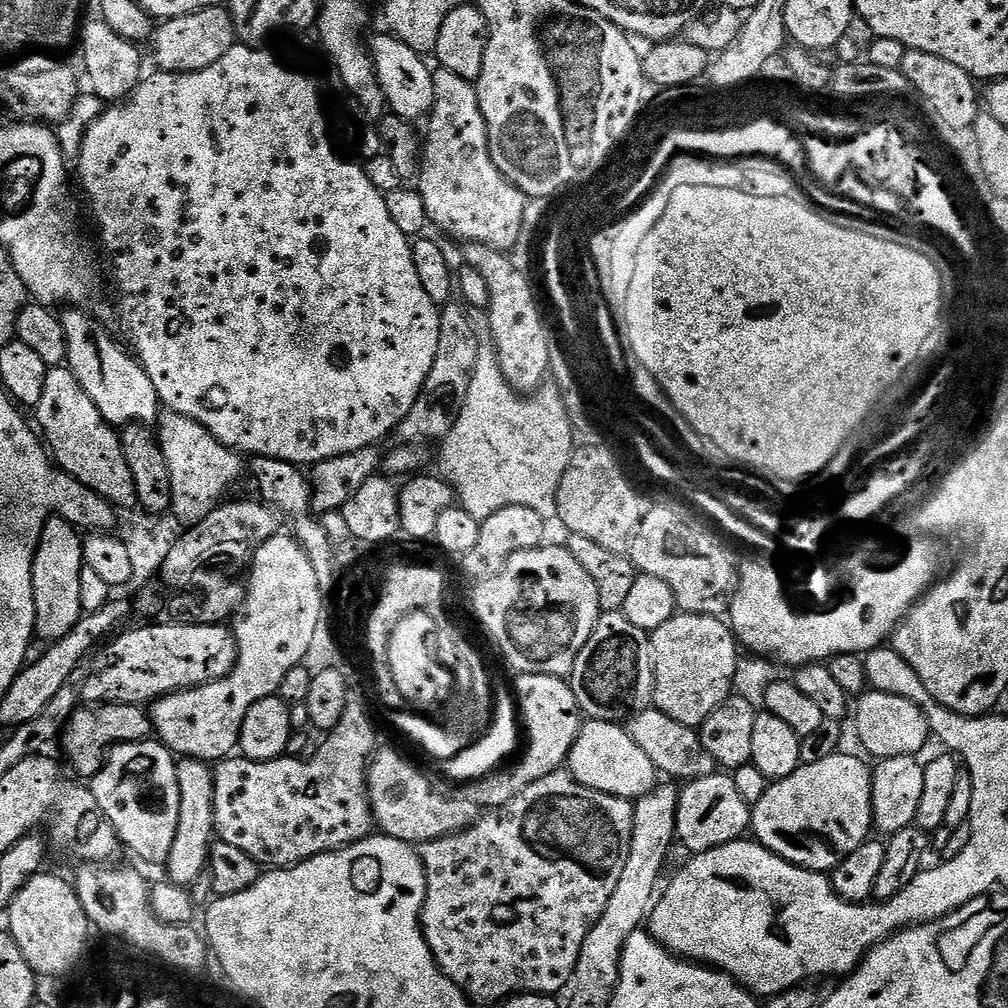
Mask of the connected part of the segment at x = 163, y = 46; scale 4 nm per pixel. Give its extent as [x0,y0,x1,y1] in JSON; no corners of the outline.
[150,6,237,72]

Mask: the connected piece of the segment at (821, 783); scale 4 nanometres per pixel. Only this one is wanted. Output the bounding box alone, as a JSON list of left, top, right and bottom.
[750,752,874,874]

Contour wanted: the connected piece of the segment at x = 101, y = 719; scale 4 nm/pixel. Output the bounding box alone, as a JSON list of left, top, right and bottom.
[62,704,153,778]

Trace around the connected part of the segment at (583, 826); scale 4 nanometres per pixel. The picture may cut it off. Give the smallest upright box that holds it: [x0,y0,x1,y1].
[419,770,633,1006]

